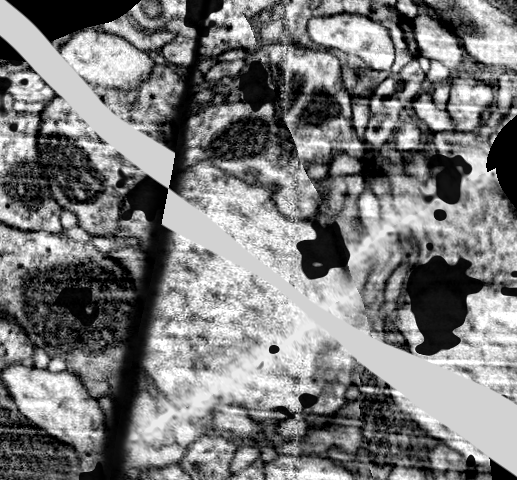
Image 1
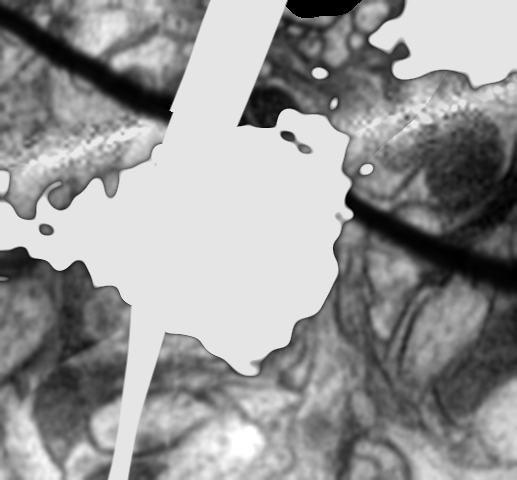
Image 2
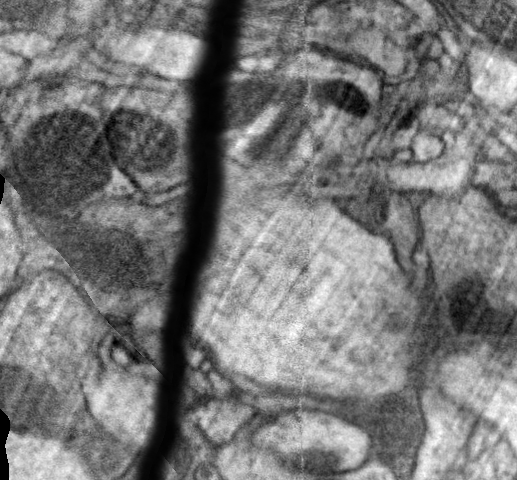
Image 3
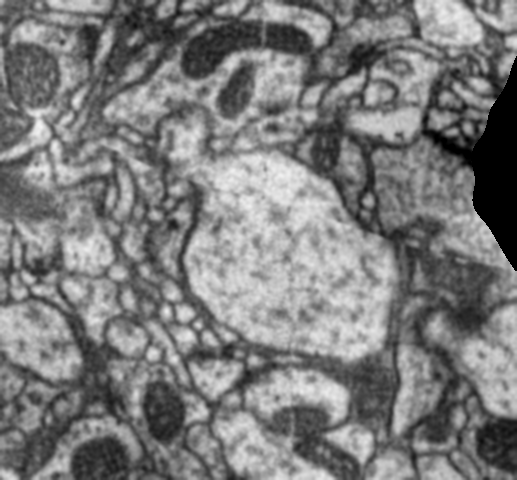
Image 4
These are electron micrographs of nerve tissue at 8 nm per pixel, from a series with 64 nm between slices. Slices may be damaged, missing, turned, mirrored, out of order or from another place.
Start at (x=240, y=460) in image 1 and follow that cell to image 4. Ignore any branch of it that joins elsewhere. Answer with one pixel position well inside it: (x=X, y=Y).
(x=213, y=377)

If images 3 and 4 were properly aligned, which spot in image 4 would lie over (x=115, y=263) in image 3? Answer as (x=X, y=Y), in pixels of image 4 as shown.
(x=45, y=209)

